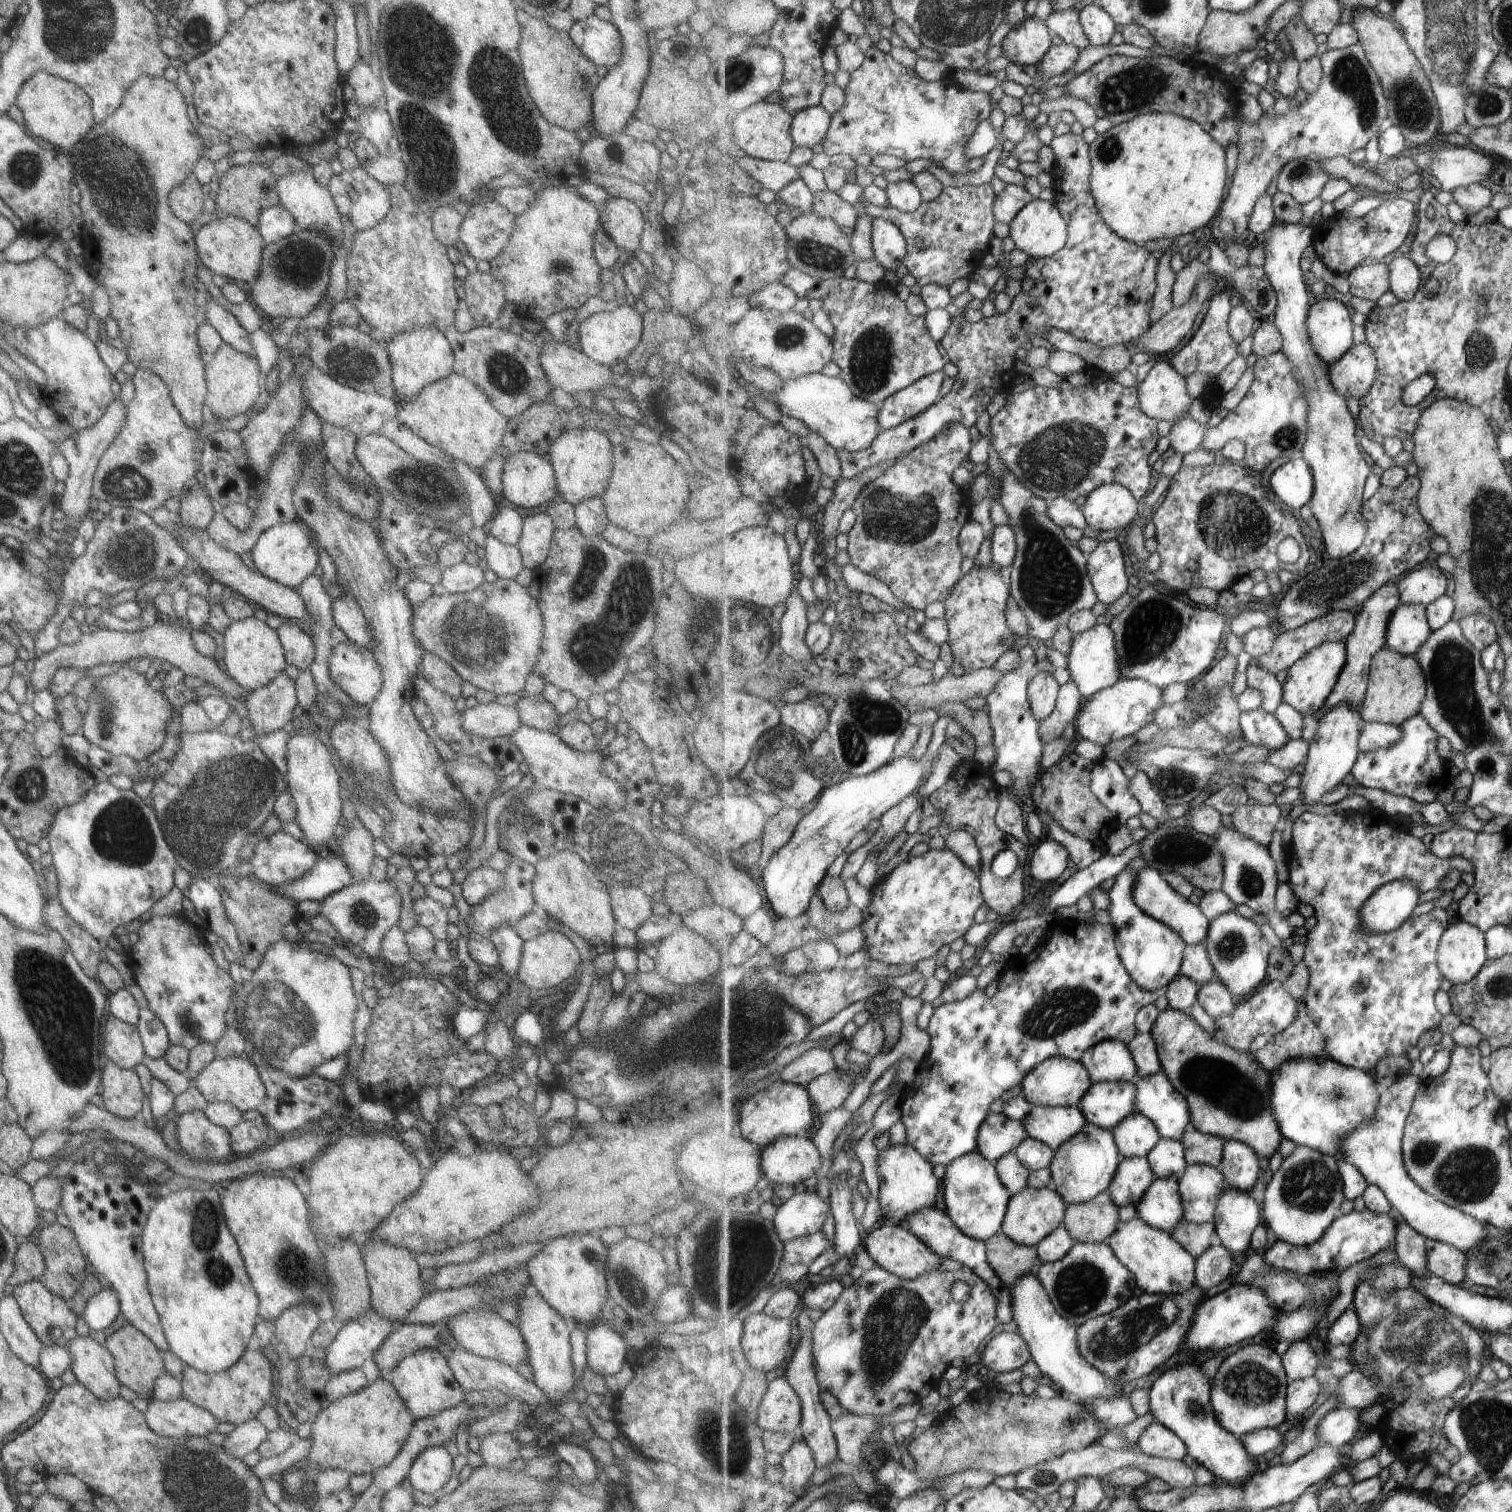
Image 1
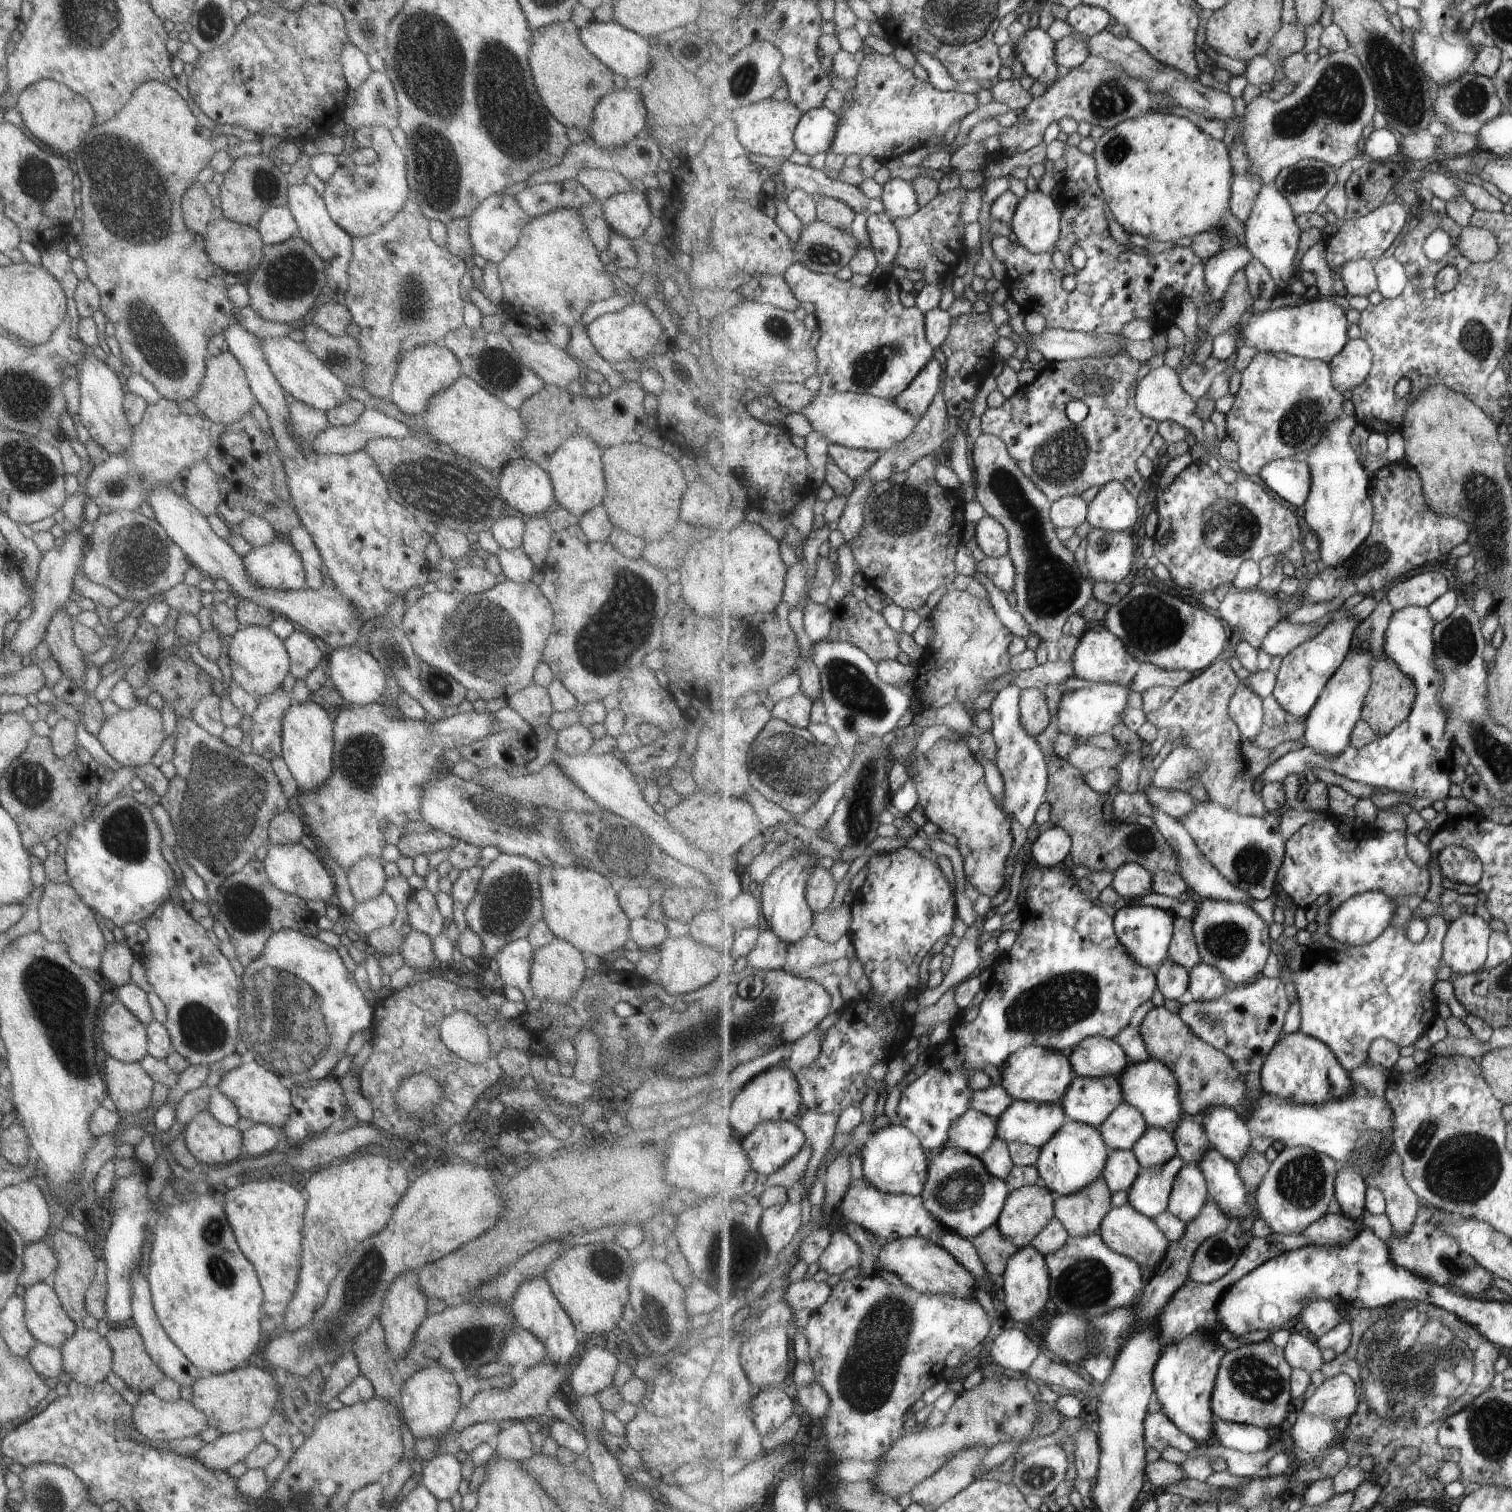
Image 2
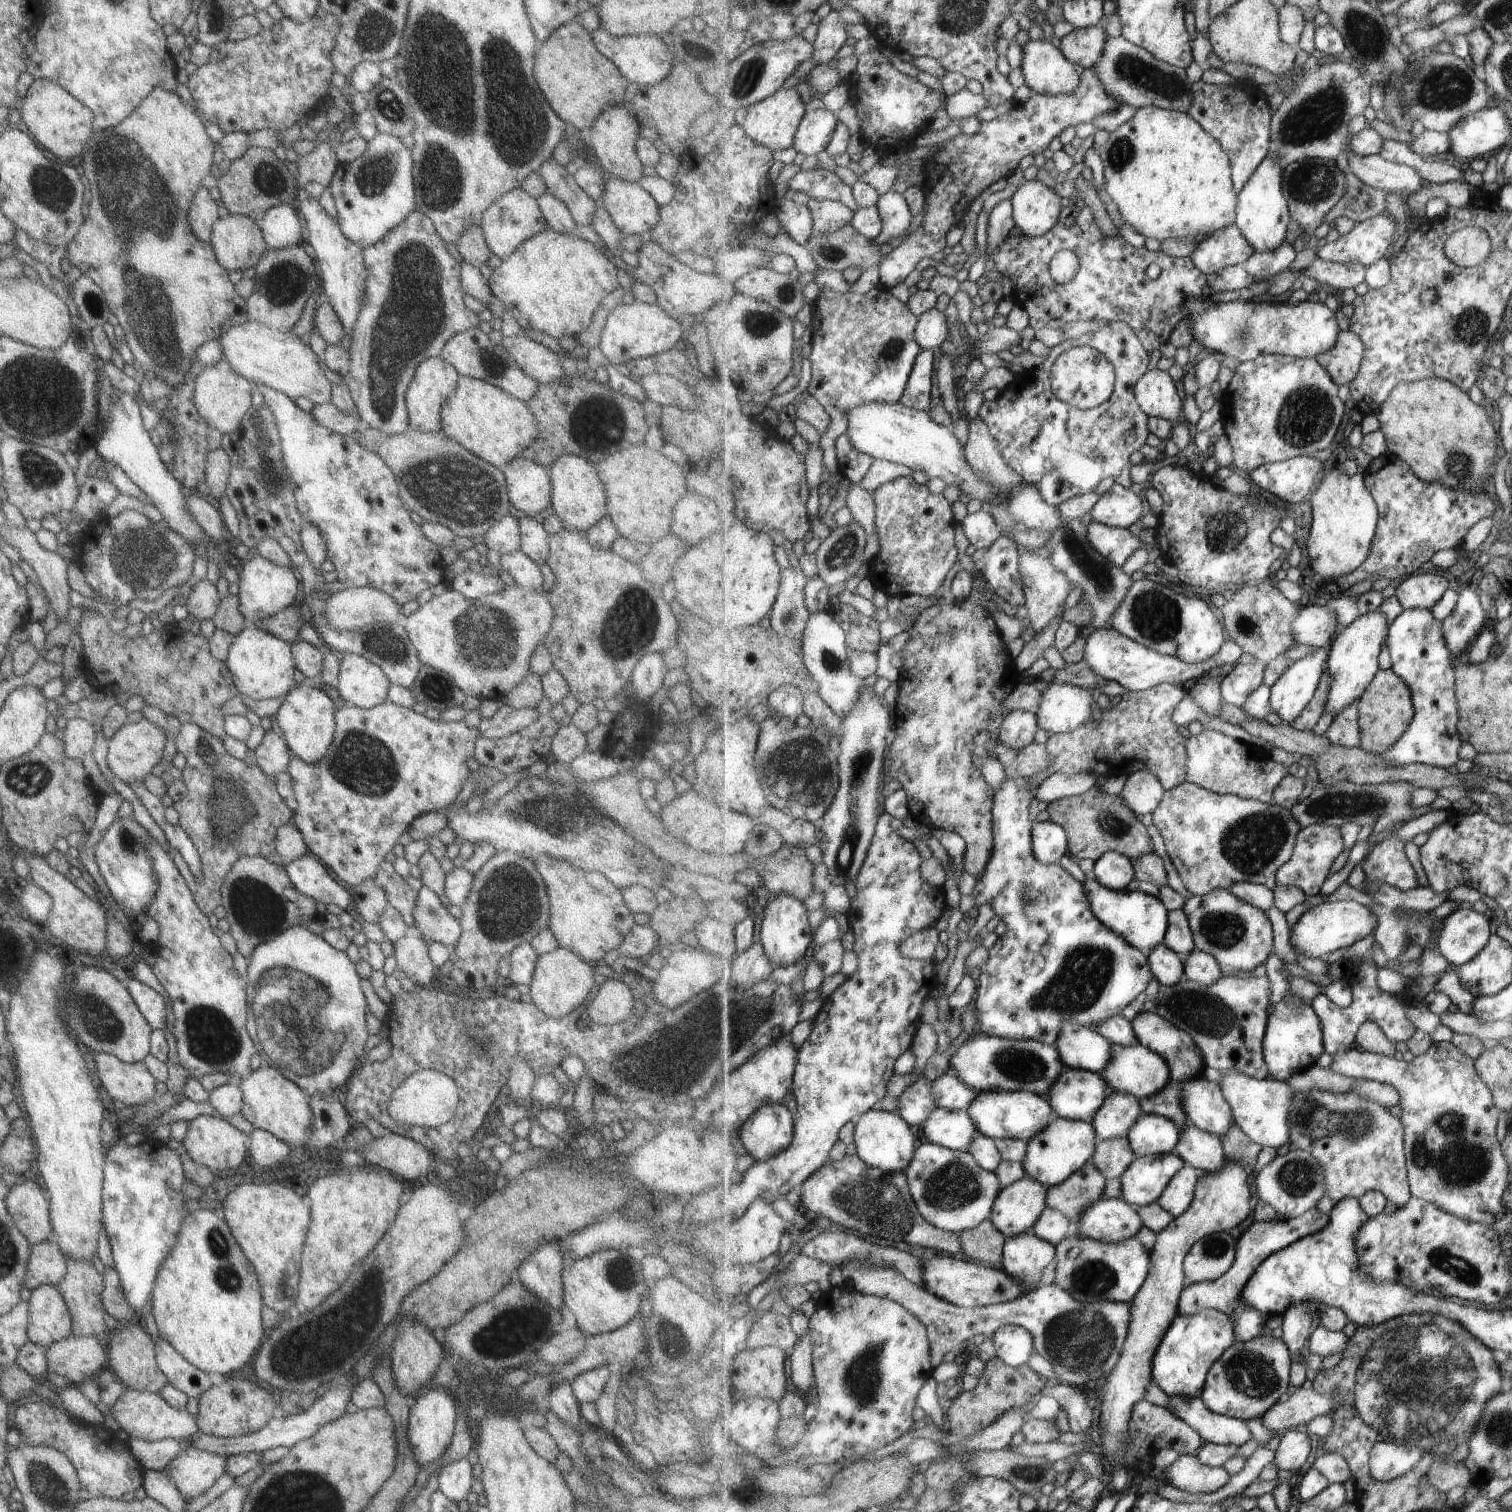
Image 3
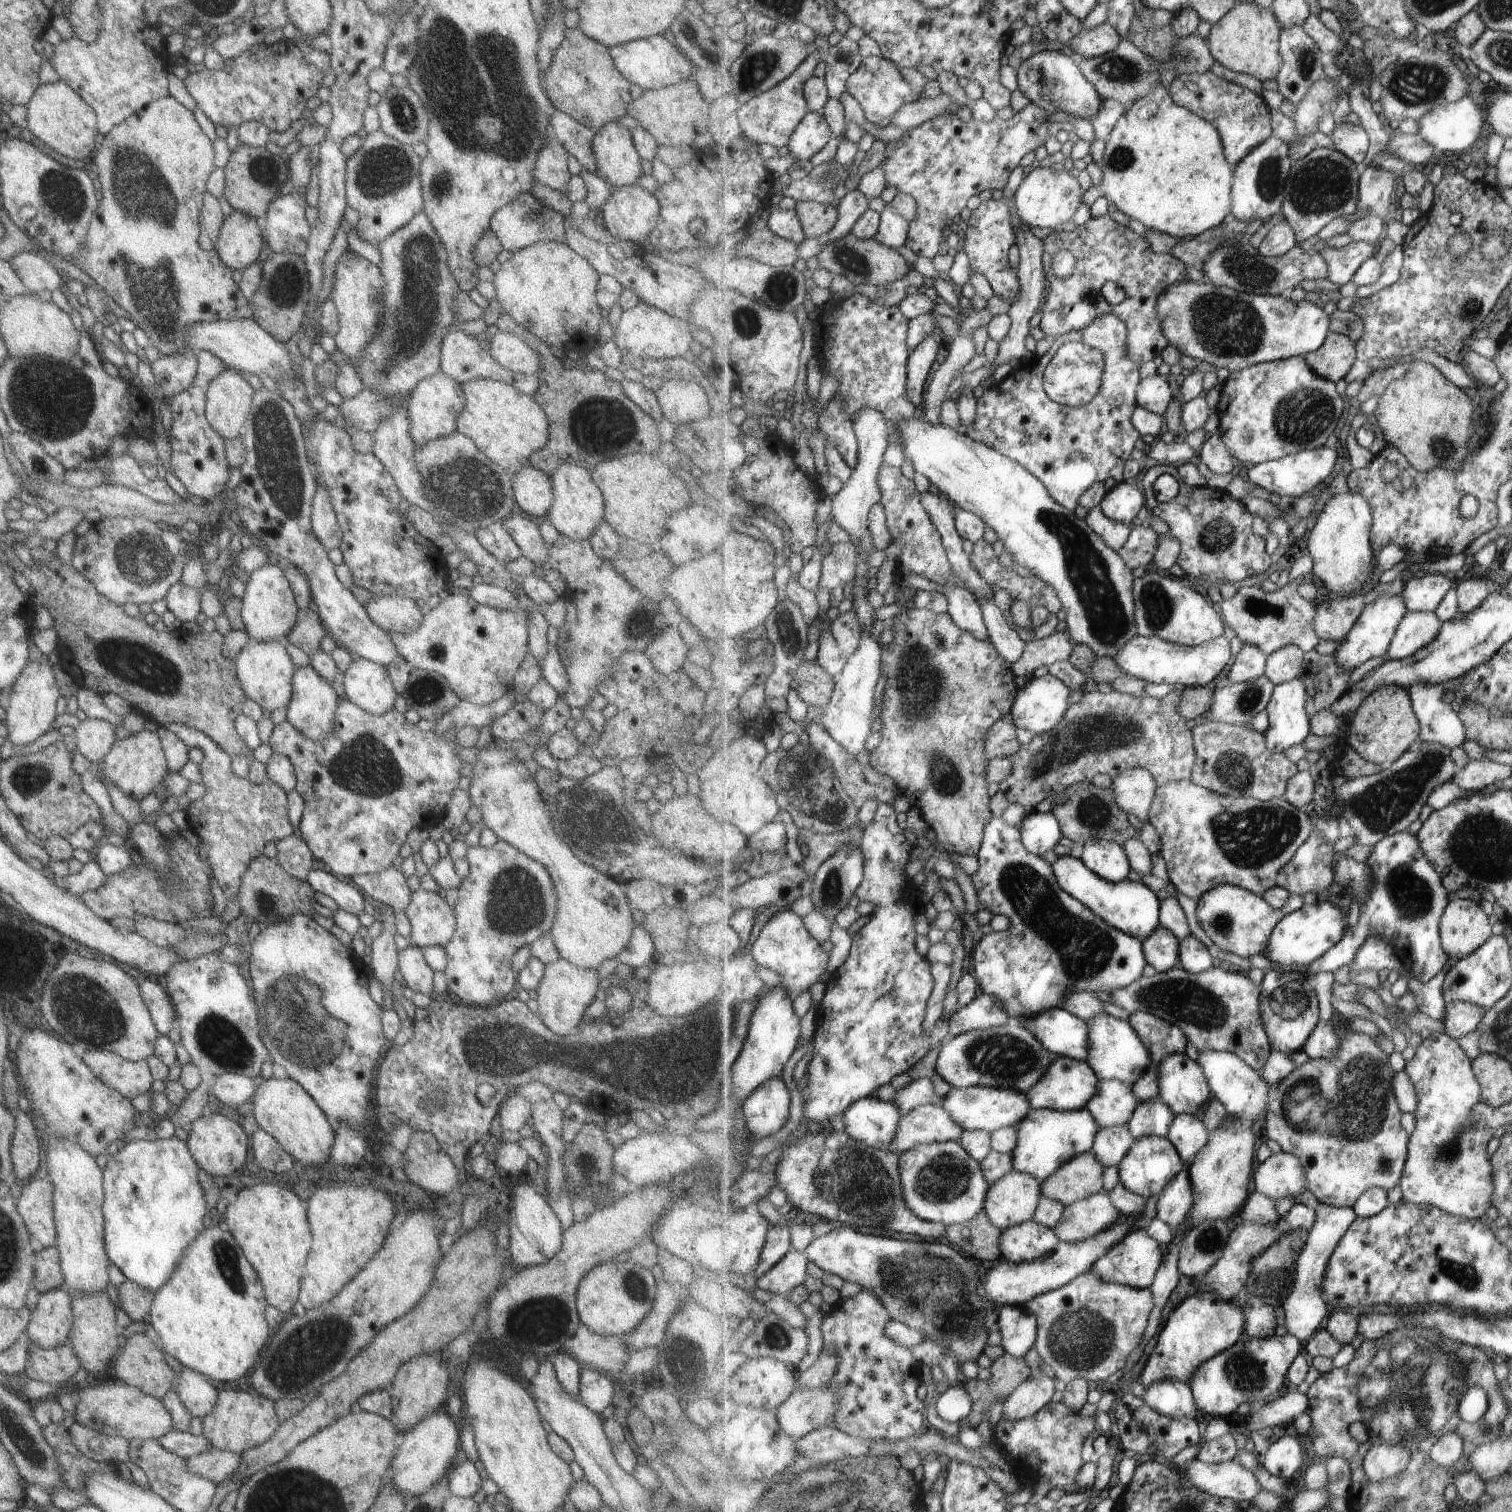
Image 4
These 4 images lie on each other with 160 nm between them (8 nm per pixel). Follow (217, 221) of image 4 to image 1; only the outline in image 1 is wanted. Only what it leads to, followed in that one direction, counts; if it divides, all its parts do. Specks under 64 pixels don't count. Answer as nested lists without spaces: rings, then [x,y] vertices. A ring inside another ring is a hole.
[[[193,172],[189,173],[181,184],[167,193],[168,205],[173,216],[188,225],[203,214],[202,208],[206,198]]]

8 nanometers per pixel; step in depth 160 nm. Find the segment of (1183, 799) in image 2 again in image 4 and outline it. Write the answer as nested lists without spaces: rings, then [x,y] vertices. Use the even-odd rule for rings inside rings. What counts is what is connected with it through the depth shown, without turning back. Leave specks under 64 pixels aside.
[[[1143,767],[1125,769],[1114,779],[1111,788],[1117,804],[1131,816],[1148,821],[1150,810],[1157,792],[1155,777]]]

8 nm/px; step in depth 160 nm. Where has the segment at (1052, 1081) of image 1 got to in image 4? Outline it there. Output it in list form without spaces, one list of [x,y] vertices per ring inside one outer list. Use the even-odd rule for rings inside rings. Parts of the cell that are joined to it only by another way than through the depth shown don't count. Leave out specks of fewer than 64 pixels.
[[[1011,1017],[1006,1025],[970,1030],[947,1038],[938,1052],[935,1071],[951,1088],[983,1085],[1026,1093],[1045,1076],[1050,1062],[1056,1058],[1019,1019]]]

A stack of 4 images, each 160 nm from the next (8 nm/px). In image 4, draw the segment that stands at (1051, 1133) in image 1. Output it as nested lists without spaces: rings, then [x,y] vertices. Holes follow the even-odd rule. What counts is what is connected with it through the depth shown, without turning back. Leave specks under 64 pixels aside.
[[[983,1085],[969,1088],[955,1088],[947,1092],[941,1100],[943,1108],[946,1108],[951,1116],[961,1125],[964,1131],[984,1130],[992,1133],[997,1129],[1015,1127],[1021,1121],[1028,1118],[1029,1112],[1033,1111],[1029,1097],[1017,1089],[993,1088]]]

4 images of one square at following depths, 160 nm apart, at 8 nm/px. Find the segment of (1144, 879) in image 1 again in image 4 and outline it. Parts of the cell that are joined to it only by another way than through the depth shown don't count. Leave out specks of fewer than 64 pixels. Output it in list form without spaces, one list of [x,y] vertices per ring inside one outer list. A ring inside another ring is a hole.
[[[1093,839],[1082,845],[1080,859],[1101,878],[1113,883],[1127,880],[1132,865],[1125,849],[1115,841]]]

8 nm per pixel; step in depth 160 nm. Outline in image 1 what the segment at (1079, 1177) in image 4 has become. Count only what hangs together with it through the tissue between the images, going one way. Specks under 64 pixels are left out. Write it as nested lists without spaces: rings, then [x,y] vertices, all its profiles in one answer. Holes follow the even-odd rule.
[[[1108,1190],[1087,1202],[1068,1205],[1064,1220],[1071,1236],[1082,1243],[1106,1241],[1120,1222],[1118,1204]]]

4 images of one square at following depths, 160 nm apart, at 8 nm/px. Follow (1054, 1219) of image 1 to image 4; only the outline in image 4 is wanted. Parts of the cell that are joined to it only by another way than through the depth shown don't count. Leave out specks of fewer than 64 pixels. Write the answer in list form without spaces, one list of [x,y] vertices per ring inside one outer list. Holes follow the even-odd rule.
[[[1014,1168],[991,1185],[984,1211],[1004,1231],[1033,1219],[1043,1194],[1041,1180]]]

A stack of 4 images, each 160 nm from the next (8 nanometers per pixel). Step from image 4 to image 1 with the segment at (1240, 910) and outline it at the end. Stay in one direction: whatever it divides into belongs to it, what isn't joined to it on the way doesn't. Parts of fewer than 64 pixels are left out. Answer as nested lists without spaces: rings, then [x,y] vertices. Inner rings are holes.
[[[1236,911],[1223,913],[1210,922],[1210,931],[1204,943],[1215,967],[1216,976],[1234,995],[1249,997],[1265,984],[1272,947],[1265,940],[1261,928],[1253,920],[1241,916]]]

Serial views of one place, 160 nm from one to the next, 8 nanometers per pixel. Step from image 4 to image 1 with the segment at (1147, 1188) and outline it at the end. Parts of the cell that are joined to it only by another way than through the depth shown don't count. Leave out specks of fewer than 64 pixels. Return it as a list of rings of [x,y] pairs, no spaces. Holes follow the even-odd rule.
[[[1175,1175],[1157,1177],[1135,1210],[1147,1224],[1171,1233],[1184,1219],[1180,1178]]]

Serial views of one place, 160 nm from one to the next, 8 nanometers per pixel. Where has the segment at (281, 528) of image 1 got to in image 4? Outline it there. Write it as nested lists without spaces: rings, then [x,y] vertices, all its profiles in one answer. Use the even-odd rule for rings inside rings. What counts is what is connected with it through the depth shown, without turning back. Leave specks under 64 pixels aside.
[[[266,563],[250,572],[240,601],[240,617],[249,639],[285,642],[288,632],[295,624],[298,608],[289,581],[283,576],[279,566]]]

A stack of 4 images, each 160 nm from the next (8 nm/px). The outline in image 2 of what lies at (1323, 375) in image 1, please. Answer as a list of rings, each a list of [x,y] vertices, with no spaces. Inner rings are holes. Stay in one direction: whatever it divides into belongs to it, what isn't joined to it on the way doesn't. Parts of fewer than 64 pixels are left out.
[[[1275,183],[1263,185],[1255,199],[1252,211],[1245,223],[1243,242],[1247,248],[1271,271],[1279,288],[1287,286],[1287,280],[1293,274],[1295,254],[1299,250],[1301,227],[1297,224],[1296,213],[1289,199],[1277,188]],[[1355,415],[1333,421],[1305,461],[1312,470],[1312,490],[1304,504],[1304,518],[1318,540],[1319,557],[1327,567],[1340,567],[1356,554],[1372,534],[1376,516],[1370,499],[1370,477],[1351,446],[1351,432],[1357,424]]]

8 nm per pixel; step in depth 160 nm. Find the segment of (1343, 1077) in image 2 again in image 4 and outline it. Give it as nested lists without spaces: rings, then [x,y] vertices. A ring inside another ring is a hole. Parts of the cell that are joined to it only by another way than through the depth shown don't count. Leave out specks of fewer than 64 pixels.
[[[1274,966],[1263,977],[1260,984],[1260,993],[1262,1019],[1264,1020],[1265,1030],[1270,1036],[1270,1042],[1274,1046],[1273,1048],[1282,1050],[1286,1055],[1296,1050],[1303,1051],[1304,1044],[1312,1036],[1312,1032],[1320,1019],[1320,999],[1314,984],[1303,974],[1301,969]]]

